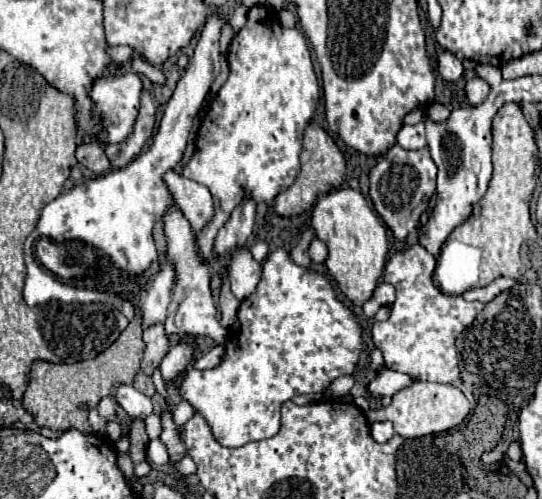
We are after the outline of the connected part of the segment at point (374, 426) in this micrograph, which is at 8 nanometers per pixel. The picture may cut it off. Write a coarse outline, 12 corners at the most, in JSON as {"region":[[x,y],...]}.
{"region":[[371,423],[377,443],[387,443],[395,435],[391,423]]}

